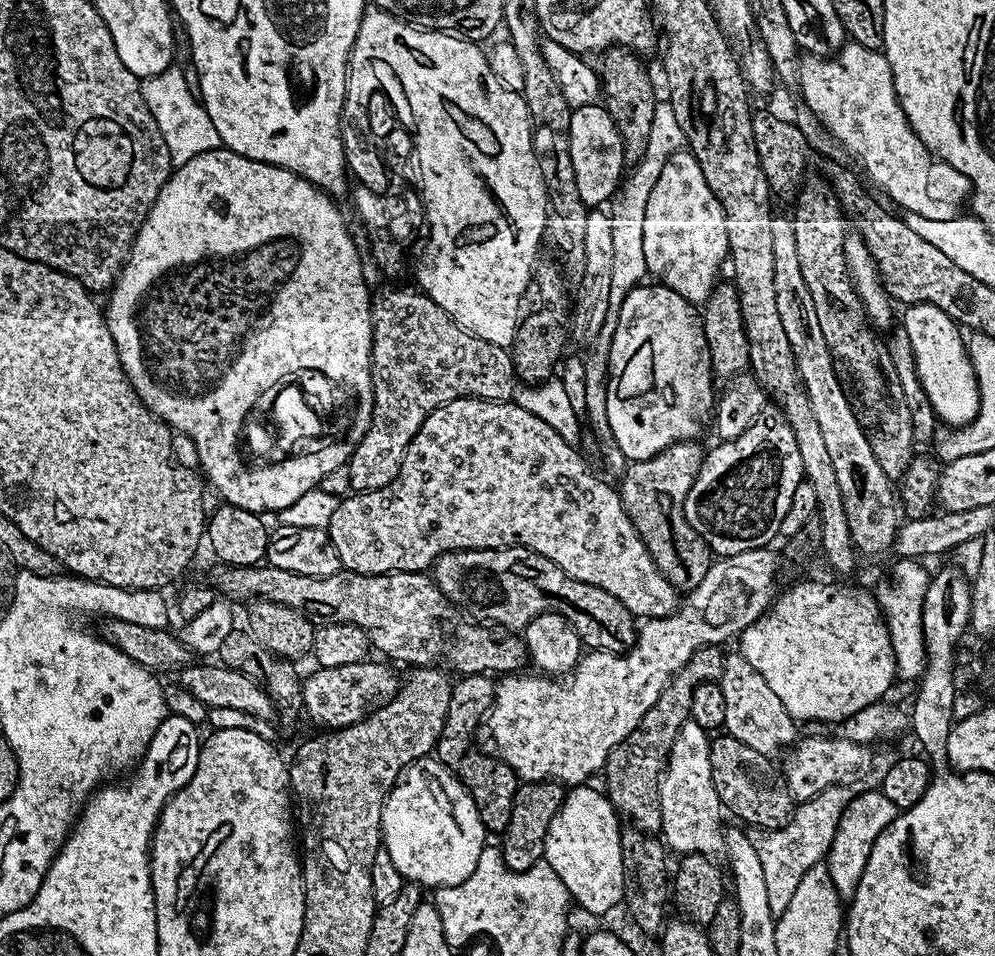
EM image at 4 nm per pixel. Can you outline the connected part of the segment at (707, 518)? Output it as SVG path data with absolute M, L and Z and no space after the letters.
M775 415L760 416L754 426L750 426L750 430L746 430L738 438L717 443L717 448L709 447L698 470L698 478L694 478L694 486L690 486L686 494L686 522L690 522L694 530L698 530L698 534L712 547L717 557L742 554L755 548L768 548L771 540L780 536L782 518L786 518L794 494L805 479L802 454L798 452L794 430L783 415Z

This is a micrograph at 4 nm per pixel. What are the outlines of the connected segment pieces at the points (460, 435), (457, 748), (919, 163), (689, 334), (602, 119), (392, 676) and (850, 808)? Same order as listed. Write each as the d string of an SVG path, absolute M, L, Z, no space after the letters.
M463 396L450 401L440 408L434 409L422 422L418 434L410 442L404 455L400 472L385 488L373 492L356 492L352 496L341 499L338 510L334 510L334 518L330 518L326 529L328 536L338 550L341 569L354 572L357 576L373 576L379 572L424 572L435 565L439 556L445 552L463 552L470 548L529 548L538 554L554 561L559 568L566 570L570 578L578 578L578 582L590 582L590 586L602 586L602 590L614 594L630 609L633 617L659 618L671 616L678 608L678 589L666 579L652 561L648 548L642 542L638 530L630 522L626 510L620 501L620 493L604 480L599 480L588 469L586 461L580 457L581 449L574 444L568 444L558 431L542 422L528 410L513 402L499 400L481 400L474 396Z
M449 714L446 718L444 732L440 735L440 741L436 743L434 749L435 759L445 764L464 783L464 787L474 798L476 809L484 823L485 833L502 834L506 830L506 826L510 826L510 806L514 806L518 777L504 760L495 755L492 755L492 757L487 756L484 752L479 752L468 741L468 735L472 732L471 722L464 716L456 715Z
M851 42L845 43L838 53L838 58L808 58L801 63L800 75L798 77L800 92L804 95L802 100L803 107L808 108L820 120L820 124L824 127L838 143L844 147L845 153L849 157L853 156L858 163L864 167L864 172L897 204L900 208L905 208L906 213L911 215L920 215L922 218L932 219L934 222L946 223L953 221L965 211L966 205L969 203L972 194L972 184L966 178L966 174L962 174L958 170L954 170L954 166L937 162L932 153L929 152L926 145L920 141L918 134L914 134L914 130L910 126L910 122L906 118L906 114L902 110L902 106L898 102L898 94L894 90L894 78L890 70L890 62L884 57L883 51L875 48L867 48L861 44Z
M641 286L630 290L630 294L625 300L619 301L617 329L614 330L614 338L610 346L609 366L608 366L608 397L606 398L606 411L609 414L610 429L617 440L622 454L629 460L649 460L651 456L656 456L659 452L671 447L672 444L683 444L697 439L696 435L704 428L704 423L709 423L710 417L714 412L714 405L718 399L717 389L712 389L714 373L712 371L712 356L708 352L708 343L704 337L704 326L697 309L682 294L663 286L648 288Z
M599 103L573 109L568 141L578 194L581 195L582 202L589 208L598 208L609 203L619 191L626 165L621 135L618 134L608 109Z
M388 662L372 663L317 667L316 672L310 673L309 676L305 675L302 680L304 686L302 698L306 716L309 716L314 723L321 724L324 727L321 729L324 730L349 728L351 724L363 720L373 706L379 706L394 699L402 683L401 677L399 675L396 677L397 669Z
M876 788L858 797L855 795L849 801L846 811L839 820L835 838L829 843L830 852L826 864L826 870L831 874L831 880L841 897L850 898L856 893L873 842L896 820L899 813L900 810L894 806L894 802Z

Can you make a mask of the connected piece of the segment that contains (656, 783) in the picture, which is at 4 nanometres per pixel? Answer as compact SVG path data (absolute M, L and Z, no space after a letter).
M716 646L703 648L692 656L688 665L672 679L654 706L646 710L644 717L634 726L634 730L608 756L604 774L612 780L606 787L606 794L616 812L625 820L632 822L635 831L657 835L663 831L660 779L667 767L668 758L672 755L672 747L682 725L689 723L692 711L694 690L700 684L716 682L722 671L721 649Z

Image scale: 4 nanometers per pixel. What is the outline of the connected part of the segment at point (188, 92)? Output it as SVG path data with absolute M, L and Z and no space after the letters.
M179 66L162 70L162 74L143 77L140 89L142 98L146 98L146 106L150 106L150 114L154 114L154 122L158 122L158 130L162 130L162 138L166 138L173 165L185 164L190 158L198 158L198 154L221 147L220 135L214 130L214 122L210 122L210 114L206 114L199 95L193 85L192 88L188 85Z

